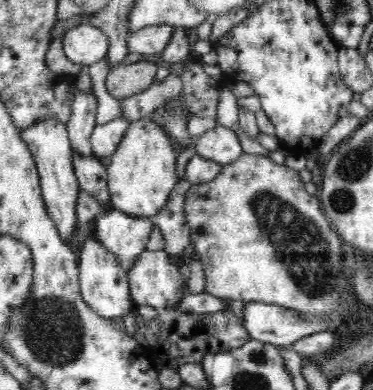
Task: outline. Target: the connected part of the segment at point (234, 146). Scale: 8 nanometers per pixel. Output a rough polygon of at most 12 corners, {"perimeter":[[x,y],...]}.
{"perimeter":[[220,124],[203,133],[197,155],[221,165],[244,154],[238,134]]}

